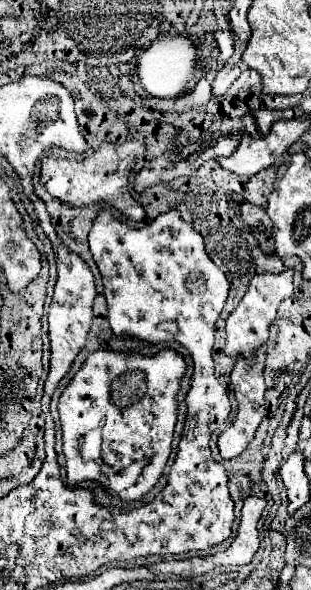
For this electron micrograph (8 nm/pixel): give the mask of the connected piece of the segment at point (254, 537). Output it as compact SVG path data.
M257 496L245 498L243 508L241 508L241 524L239 524L237 536L231 542L231 546L225 552L219 552L215 556L195 558L193 566L203 572L211 568L216 569L215 566L227 566L219 568L231 572L250 564L259 549L258 522L263 508L265 508L265 500Z

